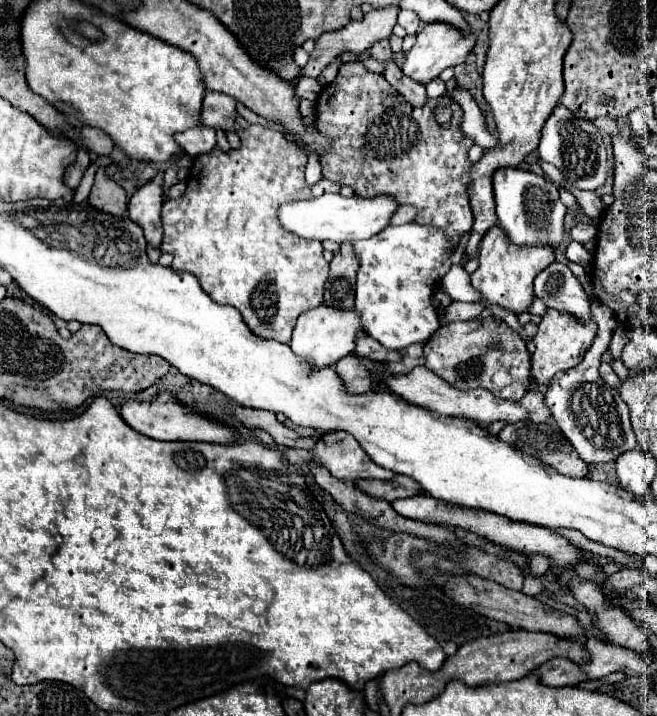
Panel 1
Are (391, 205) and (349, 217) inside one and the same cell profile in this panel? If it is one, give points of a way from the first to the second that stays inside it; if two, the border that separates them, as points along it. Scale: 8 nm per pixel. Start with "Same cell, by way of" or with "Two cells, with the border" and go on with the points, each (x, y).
Same cell, by way of (370, 213)

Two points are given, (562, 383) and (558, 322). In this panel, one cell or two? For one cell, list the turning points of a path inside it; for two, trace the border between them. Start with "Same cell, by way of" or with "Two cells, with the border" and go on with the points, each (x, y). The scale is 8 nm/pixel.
Two cells, with the border (544, 389), (549, 387), (549, 382), (551, 378), (555, 377), (555, 374), (563, 373), (578, 366), (583, 361), (588, 349)

